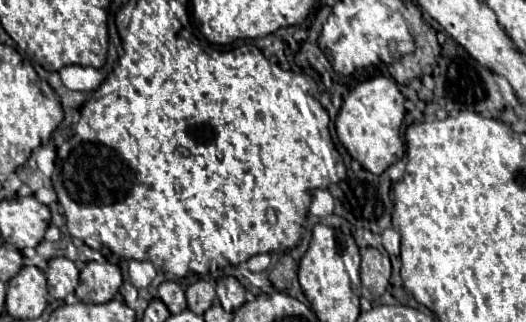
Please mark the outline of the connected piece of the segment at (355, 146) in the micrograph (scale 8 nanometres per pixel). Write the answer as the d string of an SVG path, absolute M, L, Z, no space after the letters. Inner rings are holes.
M376 77L360 83L344 99L344 105L336 119L336 133L352 159L360 161L364 169L380 175L386 167L404 157L404 141L400 139L400 125L404 121L404 95L396 87L394 79Z

